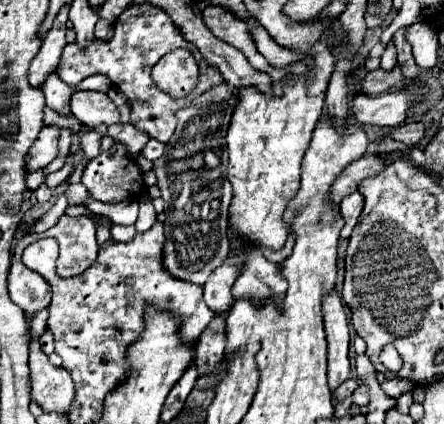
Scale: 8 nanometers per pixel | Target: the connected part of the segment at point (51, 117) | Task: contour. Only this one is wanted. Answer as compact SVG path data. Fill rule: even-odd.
M44 108L44 126L58 126L58 128L68 128L72 132L80 132L82 124L76 120L76 116L64 116L52 108Z

